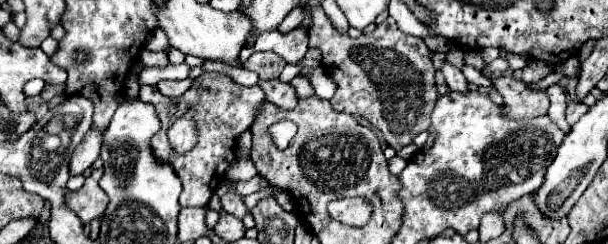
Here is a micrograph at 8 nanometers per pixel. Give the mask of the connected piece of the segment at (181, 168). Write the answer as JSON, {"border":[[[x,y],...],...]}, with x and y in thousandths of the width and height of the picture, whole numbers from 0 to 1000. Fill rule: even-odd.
{"border":[[[334,295],[327,320],[317,328],[317,352],[294,402],[275,402],[268,393],[255,352],[232,352],[229,402],[235,418],[245,418],[255,434],[258,475],[265,484],[265,533],[248,566],[248,615],[252,639],[271,672],[278,672],[298,730],[301,787],[298,787],[298,844],[340,844],[350,779],[360,762],[363,730],[370,721],[370,697],[387,648],[387,590],[390,566],[413,525],[419,500],[426,451],[436,426],[436,385],[426,352],[406,361],[406,410],[400,402],[403,352],[383,344],[373,303],[367,295]],[[288,418],[294,426],[294,459],[288,475],[275,467],[275,434]],[[321,434],[321,492],[324,492],[324,598],[304,631],[291,631],[275,574],[275,533],[285,508],[288,484],[294,484],[304,451]]]}

